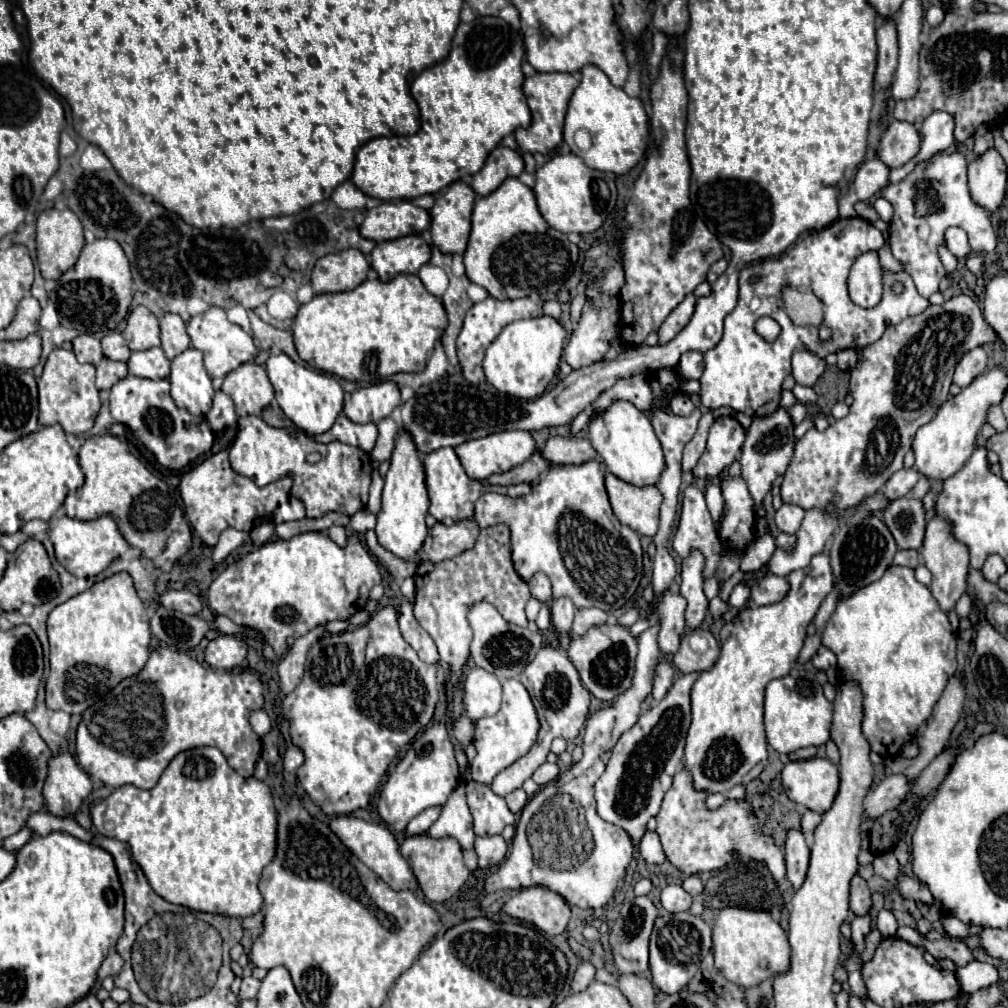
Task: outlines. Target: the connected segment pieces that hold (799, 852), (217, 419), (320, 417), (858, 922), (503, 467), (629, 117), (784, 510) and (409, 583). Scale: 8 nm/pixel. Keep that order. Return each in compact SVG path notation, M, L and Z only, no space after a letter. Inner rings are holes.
M790 830L786 840L786 868L788 868L788 880L794 888L800 888L808 870L808 844L802 836L802 832Z
M222 390L216 392L212 410L206 414L206 422L214 432L220 432L236 422L236 412L234 412L234 402L230 396L226 396Z
M272 354L266 362L266 372L268 378L274 386L276 392L276 402L284 410L284 414L304 432L310 434L320 434L332 428L336 416L342 412L344 404L344 390L342 386L334 380L334 376L326 372L316 372L304 364L294 362L288 354Z
M866 912L864 916L856 916L852 920L852 942L858 954L864 950L864 936L868 932L870 932L870 912Z
M506 430L506 432L496 432L478 440L468 440L460 446L456 446L456 454L466 470L468 476L474 480L486 480L488 476L496 472L506 472L508 468L514 468L522 462L526 462L532 454L536 452L536 442L530 432L526 430Z
M584 66L580 70L582 80L578 88L574 90L566 122L564 122L564 142L570 146L572 152L576 152L588 168L596 168L600 172L614 172L624 174L630 168L634 168L646 154L646 134L648 134L648 116L644 112L644 106L638 98L630 98L622 88L612 86L608 76L598 66ZM576 130L588 130L592 136L590 150L580 150L574 144Z
M782 504L782 508L776 510L776 526L780 532L796 534L802 520L804 520L804 510L796 504Z
M413 577L406 578L400 587L403 595L402 606L398 610L398 622L400 622L400 632L404 636L404 640L418 652L418 656L424 662L436 664L440 660L436 644L432 640L432 636L420 628L420 624L416 622L413 614L413 607L415 602L415 582Z

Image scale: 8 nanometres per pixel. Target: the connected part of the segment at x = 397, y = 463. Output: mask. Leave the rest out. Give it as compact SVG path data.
M406 428L398 430L398 436L394 440L394 450L392 450L392 458L390 458L390 470L384 478L384 490L382 490L382 510L378 514L378 522L376 522L376 536L378 542L394 552L400 558L412 560L416 564L420 564L418 560L418 550L422 548L422 542L428 534L426 528L426 514L428 514L428 488L426 488L426 472L424 472L424 464L418 456L418 448L412 440L412 434Z

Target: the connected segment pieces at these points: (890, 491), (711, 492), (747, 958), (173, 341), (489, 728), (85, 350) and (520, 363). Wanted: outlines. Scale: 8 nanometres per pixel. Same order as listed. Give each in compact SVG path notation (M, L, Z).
M912 468L912 470L900 470L900 472L896 472L886 482L882 494L888 498L888 502L898 500L900 496L906 496L914 488L914 484L918 482L918 478L920 478L920 474L916 472L916 468Z
M710 484L706 488L706 502L708 502L708 510L712 514L712 520L716 524L716 530L720 530L720 522L724 516L724 500L722 500L722 492L718 484Z
M722 908L714 918L712 928L714 942L714 964L716 970L730 982L738 986L756 986L762 980L774 976L776 972L788 970L790 946L782 926L766 910L750 908Z
M166 314L160 318L160 340L168 360L172 360L190 346L186 324L178 314Z
M514 678L502 682L502 708L498 710L498 714L480 718L476 722L476 734L474 734L476 758L470 762L472 778L482 784L492 784L498 772L502 772L506 766L510 766L520 756L524 756L524 752L528 752L528 748L536 740L538 728L540 724L528 690Z
M80 334L72 340L74 344L74 354L80 362L88 362L88 364L98 364L104 354L102 354L102 348L100 348L100 340L96 340L94 336L90 334Z
M550 316L510 322L486 350L486 356L484 356L486 380L496 390L516 398L534 400L542 396L546 386L556 376L564 340L566 340L564 326L552 320Z

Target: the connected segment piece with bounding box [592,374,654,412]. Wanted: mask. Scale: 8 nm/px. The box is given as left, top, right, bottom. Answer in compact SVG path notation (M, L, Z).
M634 374L630 378L622 378L618 380L612 388L604 390L598 400L592 404L592 408L596 412L608 408L608 404L612 404L612 400L628 400L632 402L638 410L648 410L654 404L654 394L652 388L646 380L646 374Z

